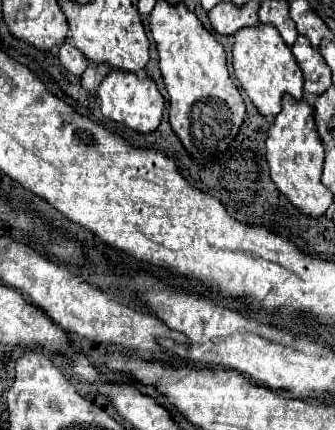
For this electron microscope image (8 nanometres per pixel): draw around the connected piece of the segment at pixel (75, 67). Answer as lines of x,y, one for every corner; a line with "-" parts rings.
69,40
59,46
57,58
59,58
59,62
63,64
63,68
65,68
69,74
73,74
73,76
81,76
81,74
85,72
85,68
89,66
87,58
85,58

